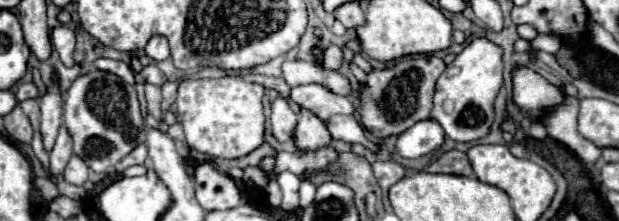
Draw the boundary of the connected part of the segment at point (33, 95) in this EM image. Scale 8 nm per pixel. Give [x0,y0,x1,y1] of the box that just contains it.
[16,83,40,101]

